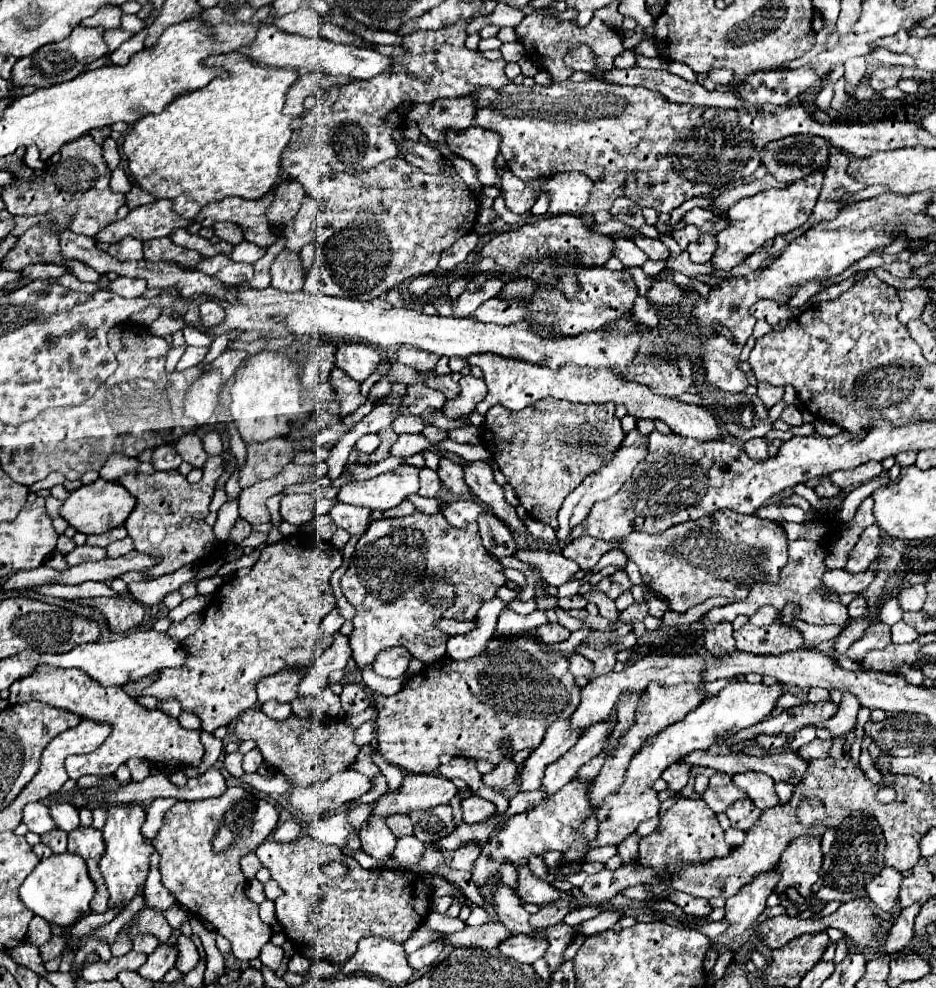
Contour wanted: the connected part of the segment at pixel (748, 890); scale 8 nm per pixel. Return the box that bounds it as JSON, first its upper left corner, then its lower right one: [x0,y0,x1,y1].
[722,868,780,946]

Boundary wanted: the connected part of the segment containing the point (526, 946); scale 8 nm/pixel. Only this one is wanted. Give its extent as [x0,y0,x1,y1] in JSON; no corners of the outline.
[498,934,548,964]

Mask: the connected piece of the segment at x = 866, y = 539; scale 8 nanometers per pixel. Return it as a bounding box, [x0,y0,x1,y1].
[846,524,882,572]

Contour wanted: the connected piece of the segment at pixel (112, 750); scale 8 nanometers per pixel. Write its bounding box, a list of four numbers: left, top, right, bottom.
[10,664,204,780]

